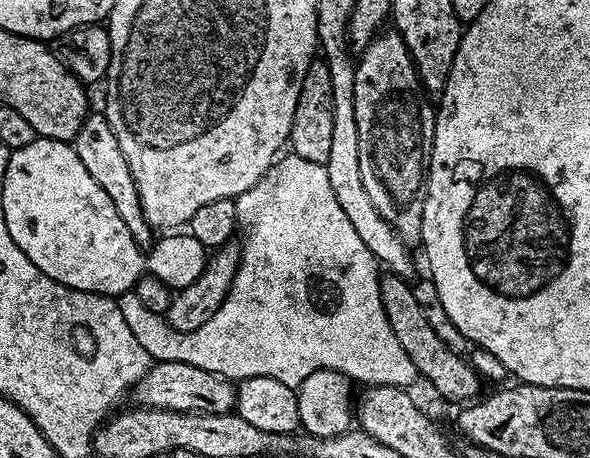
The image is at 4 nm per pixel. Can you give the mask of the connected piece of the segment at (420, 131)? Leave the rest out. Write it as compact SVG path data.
M384 30L376 34L368 41L364 52L355 61L356 73L354 74L354 122L358 122L358 170L362 170L362 186L366 186L366 195L370 202L386 218L389 226L402 237L405 244L416 246L420 244L420 235L422 234L422 210L424 209L424 189L428 178L428 163L432 157L432 139L436 129L436 108L430 101L429 93L425 92L424 85L420 82L420 75L416 72L416 64L412 61L410 50L406 42L401 38L399 32L395 30Z

